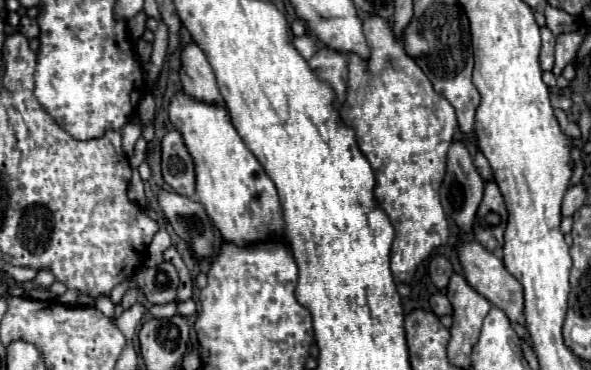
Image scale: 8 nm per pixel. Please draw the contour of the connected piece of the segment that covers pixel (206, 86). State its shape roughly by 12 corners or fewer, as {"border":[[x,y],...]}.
{"border":[[191,43],[181,53],[185,95],[225,105],[211,65]]}

